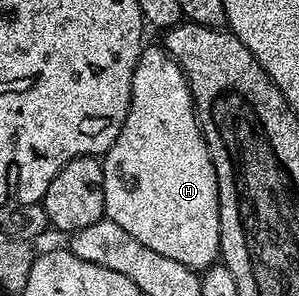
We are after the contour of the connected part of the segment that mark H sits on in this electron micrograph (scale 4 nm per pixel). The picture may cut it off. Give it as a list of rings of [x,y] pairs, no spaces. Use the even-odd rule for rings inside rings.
[[[144,47],[139,54],[139,61],[133,70],[133,86],[131,87],[131,105],[127,111],[127,117],[123,123],[123,129],[113,142],[113,146],[102,157],[103,165],[103,206],[106,219],[117,222],[121,230],[125,230],[137,242],[149,246],[149,250],[157,250],[157,254],[165,254],[165,258],[173,258],[185,266],[196,270],[211,267],[216,263],[220,255],[219,250],[219,183],[215,177],[215,167],[211,161],[211,152],[207,149],[207,141],[203,139],[203,134],[197,119],[195,101],[191,98],[191,87],[187,85],[187,77],[179,69],[179,63],[168,54],[166,47],[151,48]]]

